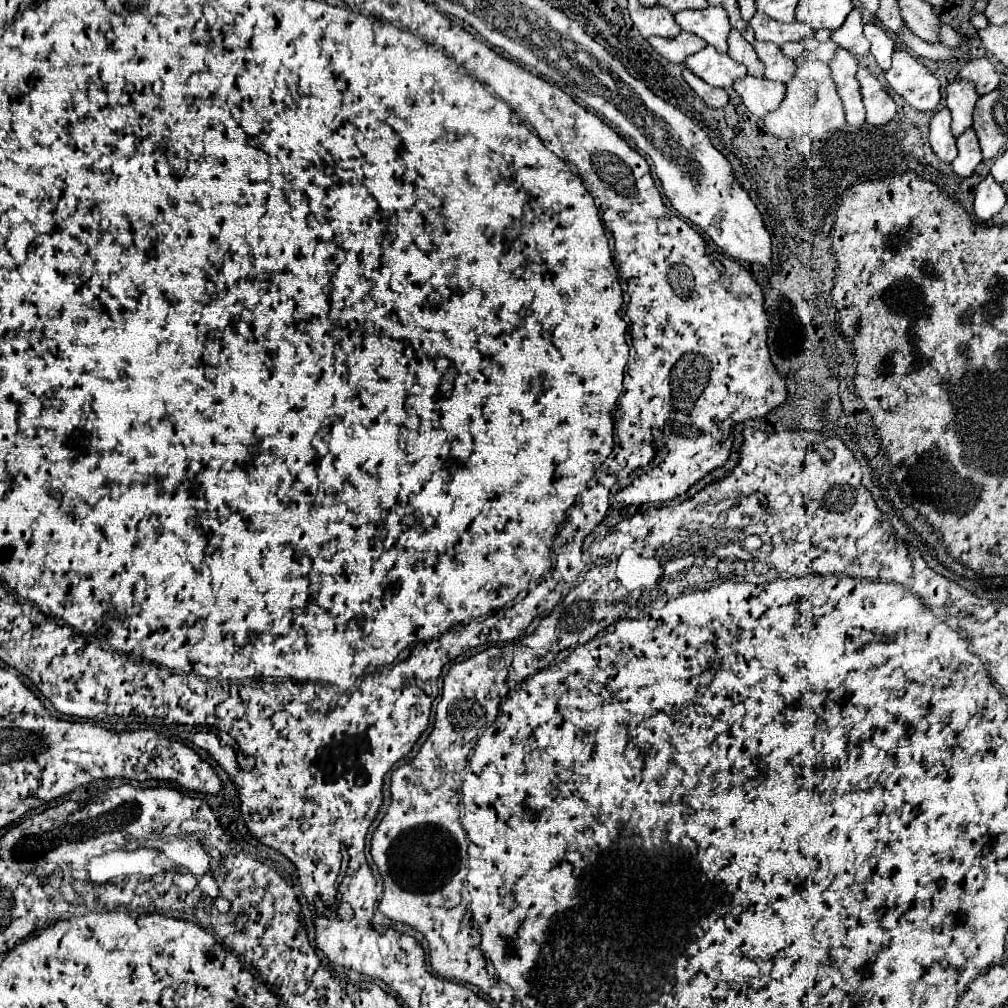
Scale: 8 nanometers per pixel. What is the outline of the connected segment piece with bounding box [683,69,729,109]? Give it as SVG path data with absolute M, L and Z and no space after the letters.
M683 69L683 79L691 85L691 89L709 105L709 107L725 107L729 103L729 95L725 89L719 87L711 87L709 83L705 83L703 79L699 79L697 75L693 75L689 69Z

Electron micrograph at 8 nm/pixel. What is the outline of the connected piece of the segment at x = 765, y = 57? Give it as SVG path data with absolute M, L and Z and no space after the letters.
M755 41L753 43L759 59L765 65L765 77L771 81L787 83L787 79L795 77L795 61L785 57L775 43L769 41Z

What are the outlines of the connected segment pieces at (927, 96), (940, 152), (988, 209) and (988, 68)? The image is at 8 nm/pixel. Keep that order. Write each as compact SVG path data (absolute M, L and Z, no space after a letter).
M907 51L893 53L893 65L885 73L891 89L919 111L935 111L941 101L939 81Z
M945 107L945 109L941 109L941 111L937 111L933 115L933 119L931 119L931 133L929 133L931 149L945 163L953 163L953 159L957 155L955 137L951 135L951 127L949 125L951 125L951 113Z
M987 175L979 185L977 185L977 193L975 193L975 217L979 221L989 221L993 215L997 215L1003 205L1005 205L1005 191L1001 189L1001 185L995 183L995 179L991 175Z
M975 59L975 61L969 61L957 75L959 79L967 79L967 81L973 81L975 85L975 91L979 95L987 95L991 93L993 89L999 87L999 75L995 71L995 67L991 65L989 59Z

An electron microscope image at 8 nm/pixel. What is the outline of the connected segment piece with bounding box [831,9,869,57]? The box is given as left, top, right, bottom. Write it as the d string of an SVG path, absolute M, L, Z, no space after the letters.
M853 9L851 15L847 15L845 23L831 33L831 41L837 47L847 49L855 57L863 57L869 53L869 41L863 35L863 23L861 23L861 13L859 9Z

